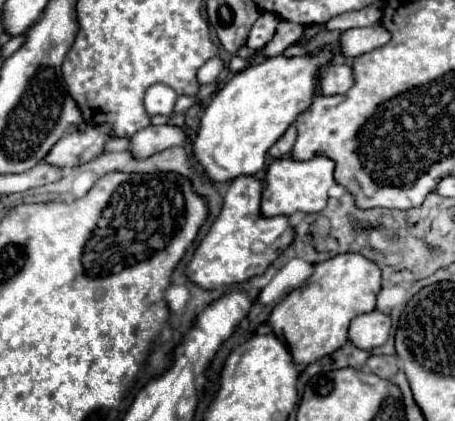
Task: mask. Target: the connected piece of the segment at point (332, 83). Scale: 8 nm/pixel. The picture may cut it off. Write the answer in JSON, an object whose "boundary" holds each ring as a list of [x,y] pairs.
{"boundary":[[[329,65],[321,71],[321,93],[339,95],[355,85],[353,69],[349,65]]]}

